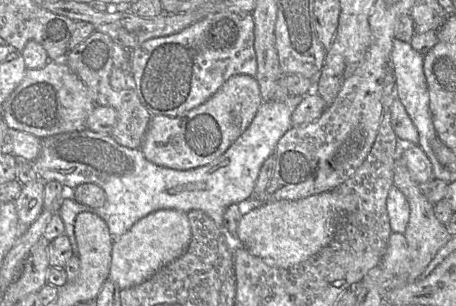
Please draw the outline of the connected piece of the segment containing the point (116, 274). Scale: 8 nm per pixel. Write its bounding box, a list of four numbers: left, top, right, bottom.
[108,209,191,290]

